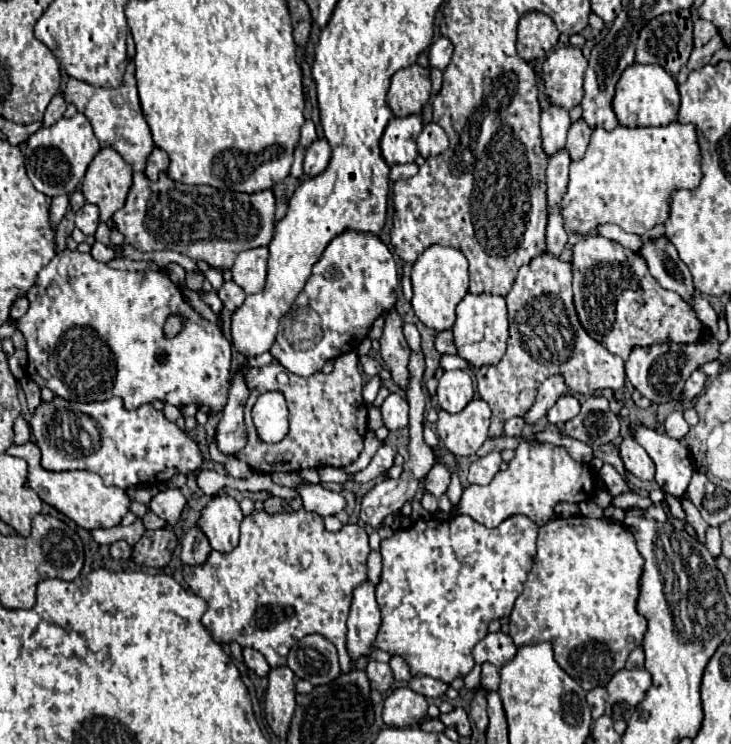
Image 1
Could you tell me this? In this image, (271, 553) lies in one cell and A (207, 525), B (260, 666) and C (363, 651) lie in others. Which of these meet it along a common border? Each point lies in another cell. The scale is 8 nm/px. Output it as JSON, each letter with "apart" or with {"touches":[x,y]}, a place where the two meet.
{"A":{"touches":[237,543]},"B":{"touches":[261,654]},"C":{"touches":[346,622]}}

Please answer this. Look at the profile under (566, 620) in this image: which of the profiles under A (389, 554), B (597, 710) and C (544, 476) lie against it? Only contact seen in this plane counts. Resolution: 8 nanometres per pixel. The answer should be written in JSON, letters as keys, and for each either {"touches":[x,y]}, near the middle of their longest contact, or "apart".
{"A":{"touches":[528,572]},"B":{"touches":[595,687]},"C":{"touches":[546,523]}}

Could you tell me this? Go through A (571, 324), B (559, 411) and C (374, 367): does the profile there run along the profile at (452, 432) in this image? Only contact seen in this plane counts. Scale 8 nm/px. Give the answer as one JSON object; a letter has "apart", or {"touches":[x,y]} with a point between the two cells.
{"A":{"touches":[490,411]},"B":"apart","C":"apart"}

